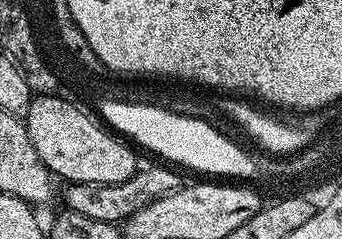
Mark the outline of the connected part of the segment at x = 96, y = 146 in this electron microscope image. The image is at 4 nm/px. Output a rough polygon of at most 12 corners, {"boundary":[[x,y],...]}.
{"boundary":[[37,95],[26,131],[63,183],[120,184],[135,147],[85,105]]}

